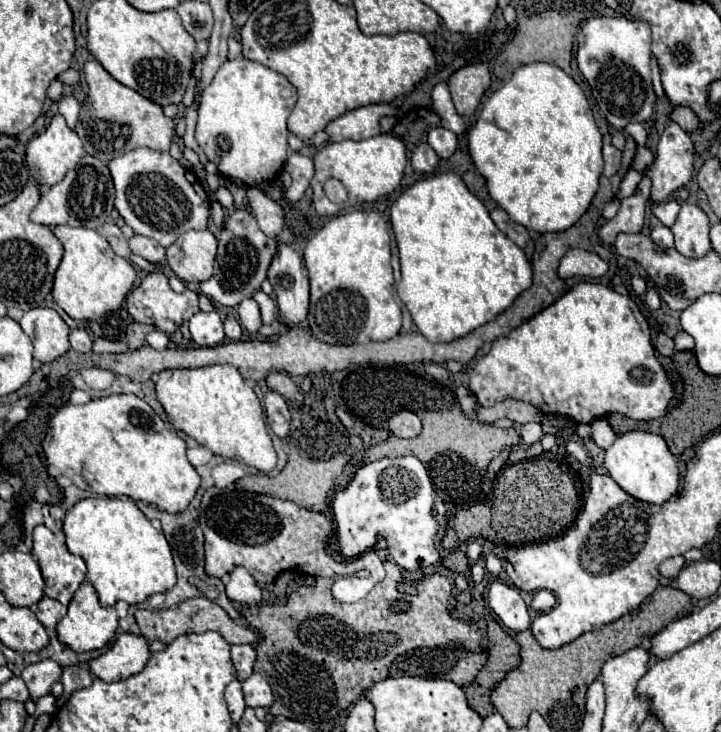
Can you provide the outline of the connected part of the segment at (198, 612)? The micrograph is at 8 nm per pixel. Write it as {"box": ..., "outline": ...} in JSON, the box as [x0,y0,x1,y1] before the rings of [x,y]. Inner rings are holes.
{"box":[134,597,258,645],"outline":[[[198,597],[198,599],[188,599],[172,609],[154,609],[154,611],[148,611],[148,609],[138,609],[134,613],[136,617],[136,623],[140,627],[140,633],[142,637],[146,637],[148,641],[162,641],[164,645],[172,643],[176,637],[184,635],[184,633],[204,633],[204,631],[216,631],[220,633],[228,643],[256,643],[258,641],[258,635],[248,629],[248,627],[240,627],[236,625],[222,607],[218,607],[214,601],[206,599],[206,597]]]}

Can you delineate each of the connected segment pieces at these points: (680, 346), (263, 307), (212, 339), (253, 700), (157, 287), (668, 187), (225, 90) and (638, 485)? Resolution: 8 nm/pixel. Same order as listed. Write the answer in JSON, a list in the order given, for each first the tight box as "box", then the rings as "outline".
[{"box":[674,331,694,351],"outline":[[[678,331],[676,337],[674,337],[674,343],[676,343],[676,351],[688,351],[688,349],[694,349],[694,339],[684,333],[684,331]]]},{"box":[254,291,276,325],"outline":[[[264,291],[254,293],[254,301],[260,305],[262,323],[264,323],[264,325],[272,325],[272,323],[276,321],[276,305],[274,305],[274,301],[272,301]]]},{"box":[190,311,224,347],"outline":[[[198,311],[190,319],[190,333],[192,339],[200,347],[210,347],[210,345],[220,345],[224,339],[224,329],[222,329],[222,319],[216,311]]]},{"box":[242,673,274,709],"outline":[[[252,673],[244,681],[242,689],[244,689],[246,705],[252,707],[252,709],[256,709],[256,707],[266,707],[268,709],[272,705],[272,701],[274,701],[272,699],[272,689],[270,689],[268,681],[262,675],[258,675],[258,673]]]},{"box":[126,271,198,335],"outline":[[[162,271],[148,273],[138,287],[134,287],[126,297],[126,309],[138,323],[152,323],[156,329],[172,335],[184,321],[188,321],[198,311],[198,293],[186,289],[184,293],[174,293]]]},{"box":[648,123,694,201],"outline":[[[668,123],[658,147],[656,159],[648,169],[652,179],[652,201],[664,201],[672,191],[684,187],[694,173],[694,145],[690,135],[676,123]]]},{"box":[196,59,298,187],"outline":[[[250,59],[224,61],[212,83],[202,91],[196,123],[196,141],[206,153],[208,161],[216,165],[222,177],[240,179],[248,187],[254,187],[262,181],[272,181],[280,173],[288,155],[286,119],[292,113],[296,99],[298,95],[294,85],[284,75],[272,71],[270,67],[264,67]]]},{"box":[604,431,680,505],"outline":[[[628,431],[620,435],[612,447],[606,451],[604,467],[608,475],[634,499],[660,505],[668,501],[678,491],[680,469],[676,465],[676,457],[670,453],[666,441],[660,435],[648,431]]]}]

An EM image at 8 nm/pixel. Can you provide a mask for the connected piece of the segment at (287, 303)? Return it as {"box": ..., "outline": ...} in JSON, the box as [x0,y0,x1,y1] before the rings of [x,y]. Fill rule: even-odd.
{"box":[268,243,308,323],"outline":[[[278,243],[268,267],[268,281],[274,287],[280,315],[292,323],[302,323],[308,315],[308,275],[301,255]]]}

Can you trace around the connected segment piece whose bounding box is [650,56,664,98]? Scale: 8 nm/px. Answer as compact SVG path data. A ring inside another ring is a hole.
M652 56L651 58L650 66L651 66L651 78L652 78L653 89L657 97L662 98L664 96L664 90L661 83L660 69L658 66L658 62L654 56Z

